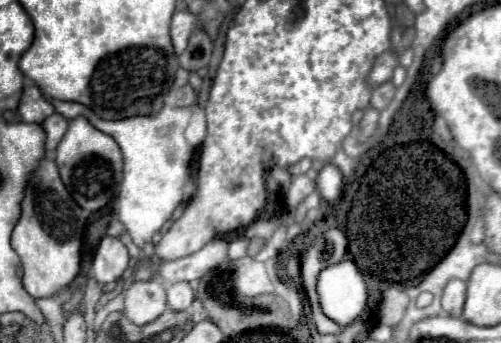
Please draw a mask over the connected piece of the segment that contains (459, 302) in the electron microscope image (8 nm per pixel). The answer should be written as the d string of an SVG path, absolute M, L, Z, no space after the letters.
M450 281L448 287L444 289L444 295L442 295L442 309L448 311L450 315L462 315L464 293L466 293L464 281Z

